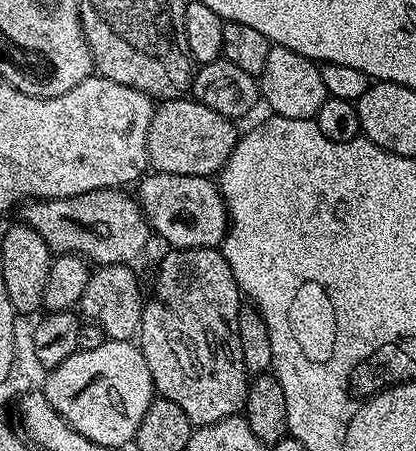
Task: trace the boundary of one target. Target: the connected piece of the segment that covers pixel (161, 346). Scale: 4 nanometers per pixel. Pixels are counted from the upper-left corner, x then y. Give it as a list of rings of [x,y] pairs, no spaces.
[[[178,248],[166,251],[166,253],[166,256],[161,260],[161,269],[157,272],[157,293],[154,294],[153,300],[151,296],[141,311],[139,347],[143,358],[147,358],[147,370],[151,370],[156,395],[160,399],[175,402],[175,406],[179,406],[179,410],[183,410],[183,414],[187,414],[187,418],[195,426],[214,424],[225,420],[228,416],[238,415],[244,409],[245,399],[249,393],[250,381],[247,379],[243,349],[239,347],[239,334],[237,333],[237,315],[243,307],[243,293],[231,274],[231,266],[227,266],[227,258],[217,248]]]

